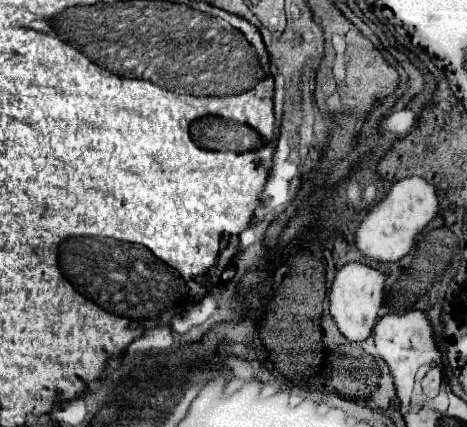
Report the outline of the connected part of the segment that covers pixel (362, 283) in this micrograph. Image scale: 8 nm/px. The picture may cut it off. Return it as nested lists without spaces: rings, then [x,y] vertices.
[[[360,262],[346,264],[336,272],[330,288],[330,316],[340,334],[346,336],[350,342],[362,342],[370,336],[378,310],[384,304],[384,280],[386,276],[382,272]]]

